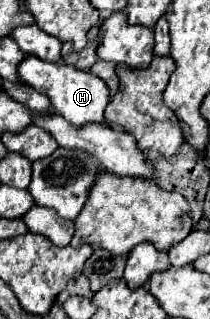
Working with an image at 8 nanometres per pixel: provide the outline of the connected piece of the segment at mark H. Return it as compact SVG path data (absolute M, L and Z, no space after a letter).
M25 55L25 59L17 67L17 73L23 83L31 85L39 93L45 93L49 97L53 109L59 115L63 115L69 123L79 127L85 123L103 123L105 121L103 111L109 103L109 89L99 77L91 75L89 71L73 69L71 65L65 65L63 61L51 63L51 61L41 61L39 57Z

